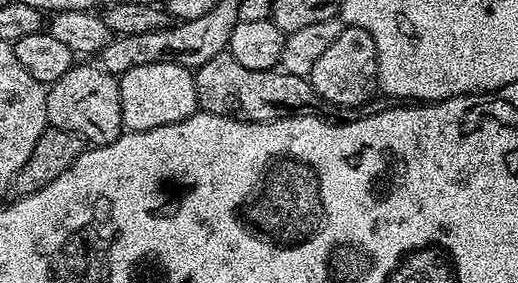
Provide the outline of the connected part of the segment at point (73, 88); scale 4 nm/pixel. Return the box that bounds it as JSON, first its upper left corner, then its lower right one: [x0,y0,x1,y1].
[46,63,125,146]

